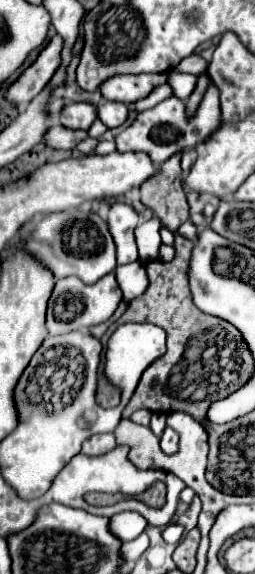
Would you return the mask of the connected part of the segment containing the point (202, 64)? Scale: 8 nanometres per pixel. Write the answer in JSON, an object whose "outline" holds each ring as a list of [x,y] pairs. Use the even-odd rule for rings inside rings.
{"outline":[[[192,54],[192,56],[188,56],[186,60],[182,60],[182,62],[180,62],[180,66],[178,66],[176,70],[178,70],[178,72],[188,72],[188,74],[198,76],[198,74],[204,74],[206,66],[208,66],[208,62],[206,62],[206,60],[202,60],[200,56]]]}

